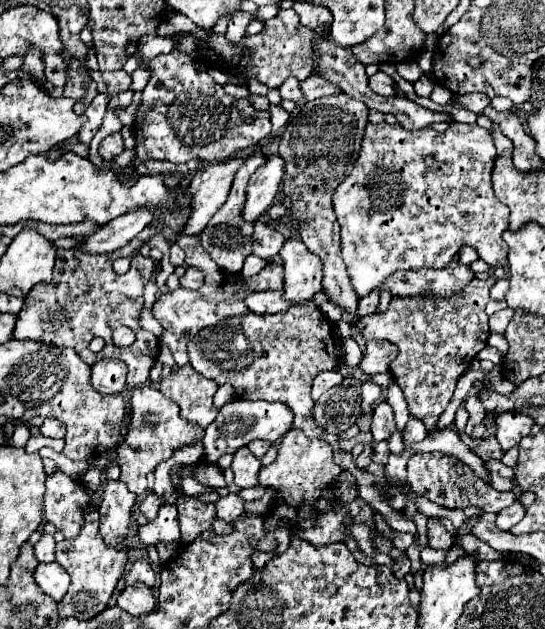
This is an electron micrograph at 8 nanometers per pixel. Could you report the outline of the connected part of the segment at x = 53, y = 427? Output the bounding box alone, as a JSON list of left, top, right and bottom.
[39,417,65,439]

